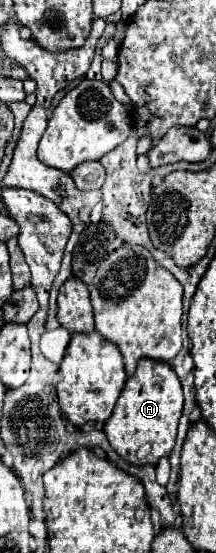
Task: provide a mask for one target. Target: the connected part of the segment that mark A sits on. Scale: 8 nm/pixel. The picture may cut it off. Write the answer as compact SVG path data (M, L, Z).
M141 358L133 376L115 404L111 418L105 422L105 434L111 448L131 464L157 464L161 456L169 456L177 436L177 424L183 410L181 382L169 362Z

